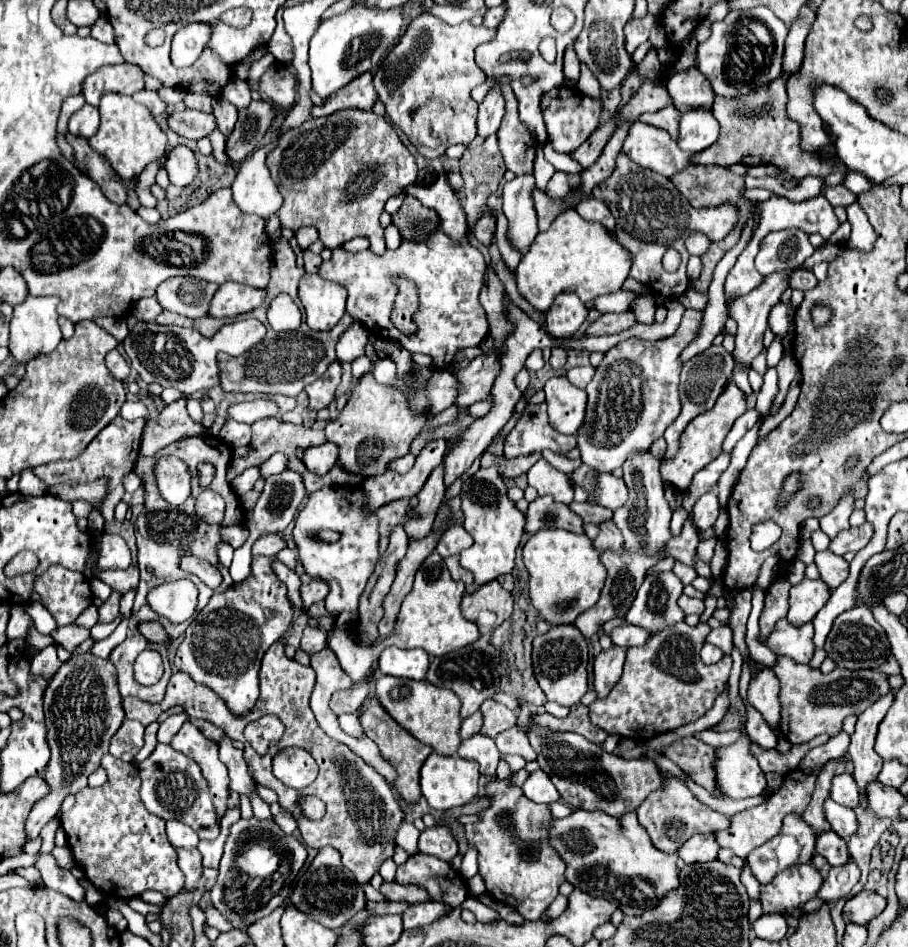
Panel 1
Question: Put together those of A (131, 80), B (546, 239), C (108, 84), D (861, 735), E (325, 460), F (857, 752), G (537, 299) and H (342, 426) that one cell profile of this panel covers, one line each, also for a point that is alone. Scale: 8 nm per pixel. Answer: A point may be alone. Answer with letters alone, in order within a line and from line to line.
A C
B G
D F
E
H

